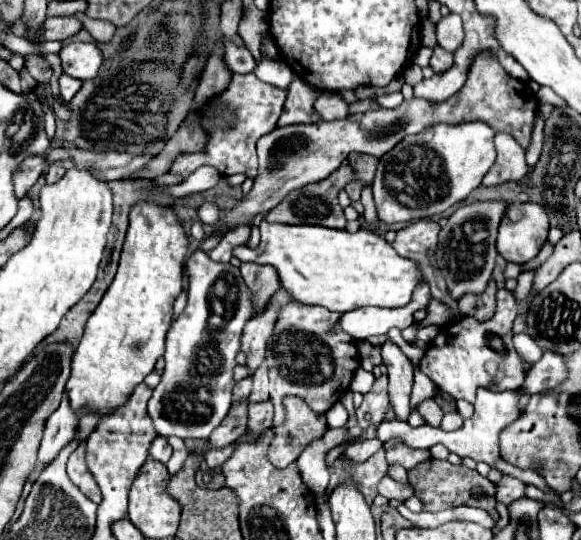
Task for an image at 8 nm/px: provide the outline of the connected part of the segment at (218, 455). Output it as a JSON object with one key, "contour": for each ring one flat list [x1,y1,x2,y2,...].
{"contour":[[233,444,227,446,227,448,223,448,223,450,211,450,211,452,207,454,207,464,209,464,209,468,221,466,231,454,233,454]]}

